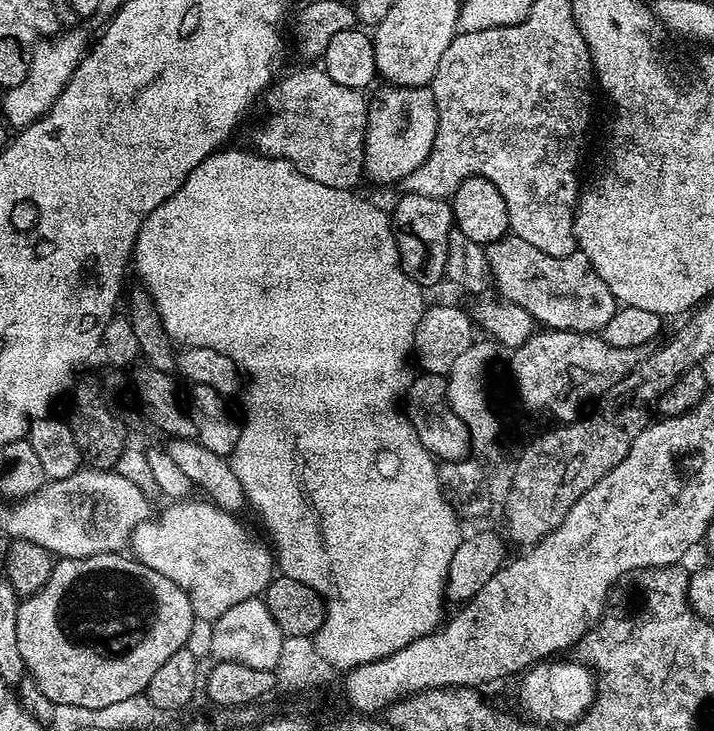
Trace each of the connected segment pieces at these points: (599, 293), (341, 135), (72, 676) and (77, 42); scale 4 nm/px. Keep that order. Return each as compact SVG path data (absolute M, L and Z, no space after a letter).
M509 234L503 236L498 242L487 245L484 248L484 254L491 279L494 281L495 287L496 284L500 287L499 295L507 303L522 306L522 310L530 313L537 325L571 332L600 334L603 333L606 322L610 322L610 318L614 318L618 302L614 298L610 286L606 286L606 282L602 282L602 278L598 278L598 274L592 269L592 263L579 250L568 256L542 254L542 250L538 250L538 246L530 246L530 242Z
M300 66L297 72L292 72L284 81L273 83L272 87L264 93L262 97L262 104L268 107L268 117L260 124L260 129L253 134L252 140L255 151L262 156L273 156L276 160L285 160L290 162L299 172L306 174L306 178L310 178L314 182L322 182L322 186L334 186L335 188L347 188L349 190L355 189L356 183L361 179L365 179L366 173L364 171L364 125L366 123L366 103L364 104L365 93L358 88L351 88L350 86L338 86L338 82L334 82L334 78L330 78L330 74L324 72L323 67L320 66Z
M111 552L110 554L98 554L97 556L87 556L86 558L70 558L69 560L60 558L53 563L52 573L46 582L46 586L42 586L42 590L38 590L38 594L33 596L25 596L21 599L20 609L18 610L18 651L22 654L22 662L24 663L27 675L31 679L38 682L38 690L42 690L42 694L46 694L46 698L50 698L57 706L69 704L72 708L112 708L115 704L124 704L127 700L132 700L136 695L143 693L147 689L150 678L154 678L154 673L170 659L173 654L178 654L178 650L182 650L189 643L188 639L192 636L192 627L197 627L198 621L194 610L190 606L190 598L178 586L174 586L174 582L170 582L170 578L162 578L162 574L158 574L158 570L150 570L150 566L141 564L139 560L128 554Z
M80 28L74 29L73 32L64 30L51 39L45 38L39 41L32 52L32 61L26 78L22 78L22 82L18 82L3 93L4 116L9 124L7 127L19 130L30 127L36 120L41 120L50 110L50 106L54 106L58 94L66 90L66 82L70 82L74 70L79 66L80 59L84 57L89 47L90 36L88 40L87 34Z

